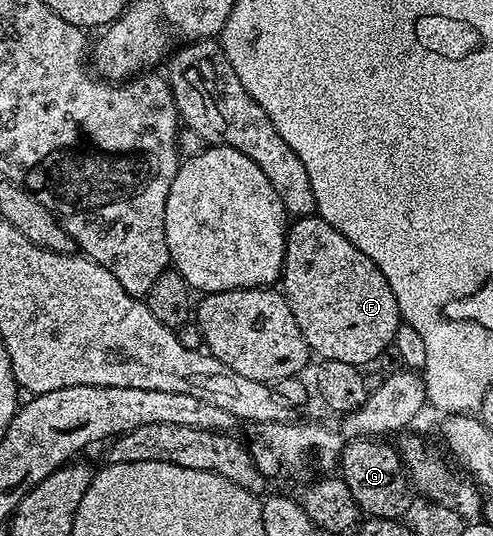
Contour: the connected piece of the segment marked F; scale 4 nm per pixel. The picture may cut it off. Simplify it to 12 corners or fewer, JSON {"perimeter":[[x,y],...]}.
{"perimeter":[[291,220],[284,300],[313,356],[363,368],[402,320],[382,269]]}

